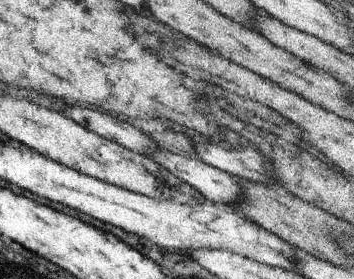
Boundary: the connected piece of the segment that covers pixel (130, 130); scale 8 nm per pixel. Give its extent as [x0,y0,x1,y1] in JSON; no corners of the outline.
[60,105,160,156]

